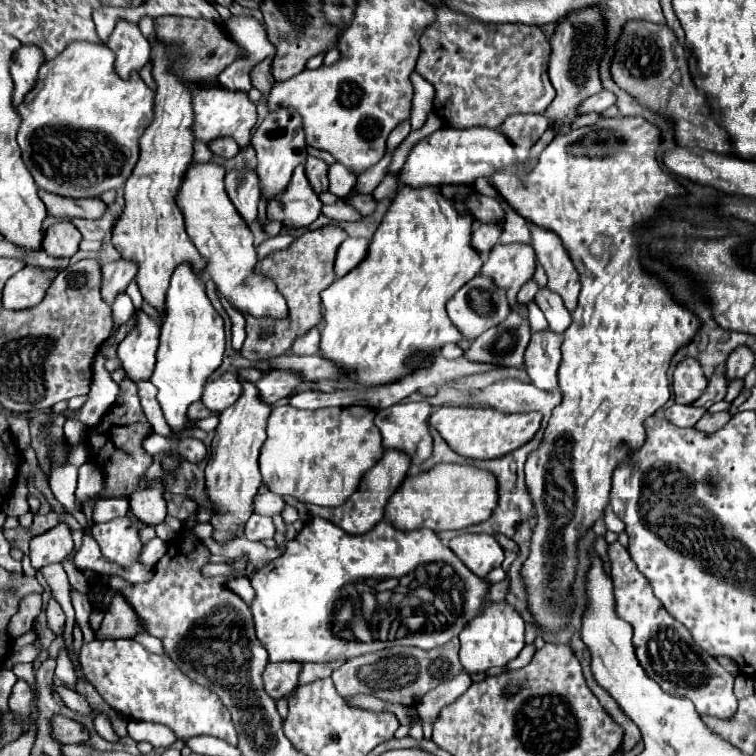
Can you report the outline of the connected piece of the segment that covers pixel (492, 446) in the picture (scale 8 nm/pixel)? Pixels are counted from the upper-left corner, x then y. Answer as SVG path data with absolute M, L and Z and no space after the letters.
M439 407L429 421L459 455L469 459L495 459L525 445L537 433L541 419L543 415L537 411L503 413L493 407Z

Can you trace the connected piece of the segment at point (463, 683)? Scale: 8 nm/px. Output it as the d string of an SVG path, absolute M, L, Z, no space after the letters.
M463 669L459 675L455 675L453 679L437 685L433 691L429 691L421 699L421 703L417 705L417 711L423 717L423 733L425 739L430 740L432 737L433 717L437 717L439 709L443 709L445 705L449 705L449 701L455 701L469 685L471 685L471 677Z

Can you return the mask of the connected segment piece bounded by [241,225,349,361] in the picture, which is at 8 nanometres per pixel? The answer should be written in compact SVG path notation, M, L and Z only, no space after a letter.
M327 225L315 231L305 231L301 237L297 237L287 249L271 253L269 257L265 257L263 261L259 261L255 265L255 273L261 273L265 277L269 277L277 289L281 291L281 295L287 301L289 307L289 315L283 321L275 321L275 319L257 319L257 317L247 317L247 339L241 347L241 355L249 361L263 361L275 355L283 355L291 349L293 341L301 335L305 335L309 329L317 327L321 323L321 291L327 289L333 281L335 281L335 271L333 271L333 263L335 263L335 255L337 255L337 247L347 239L349 235L337 227L337 225Z

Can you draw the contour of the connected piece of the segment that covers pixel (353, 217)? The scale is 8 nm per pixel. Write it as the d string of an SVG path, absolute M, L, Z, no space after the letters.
M343 203L323 205L323 215L327 215L329 219L335 219L335 221L359 221L359 219L363 219L351 205L343 205Z

